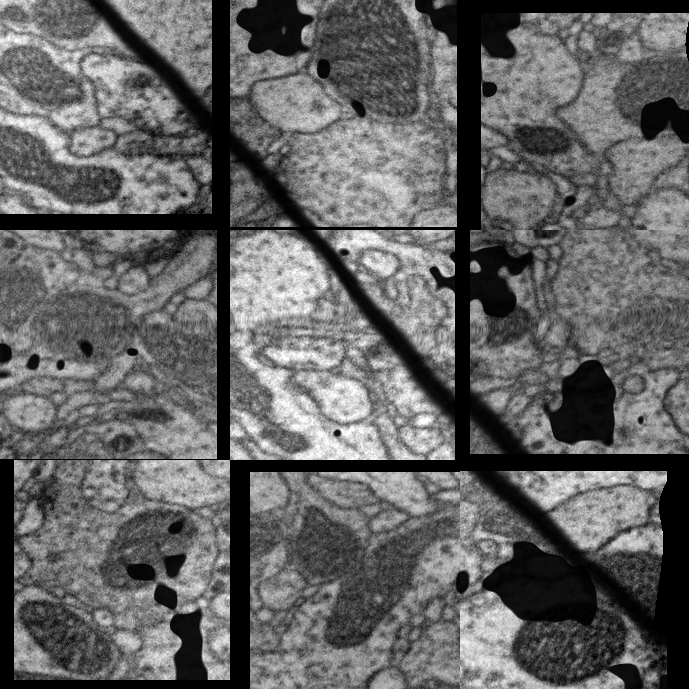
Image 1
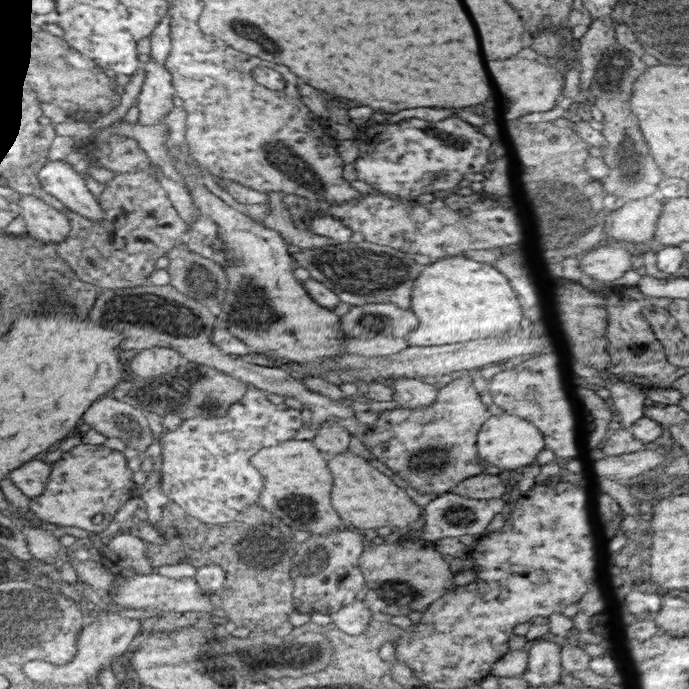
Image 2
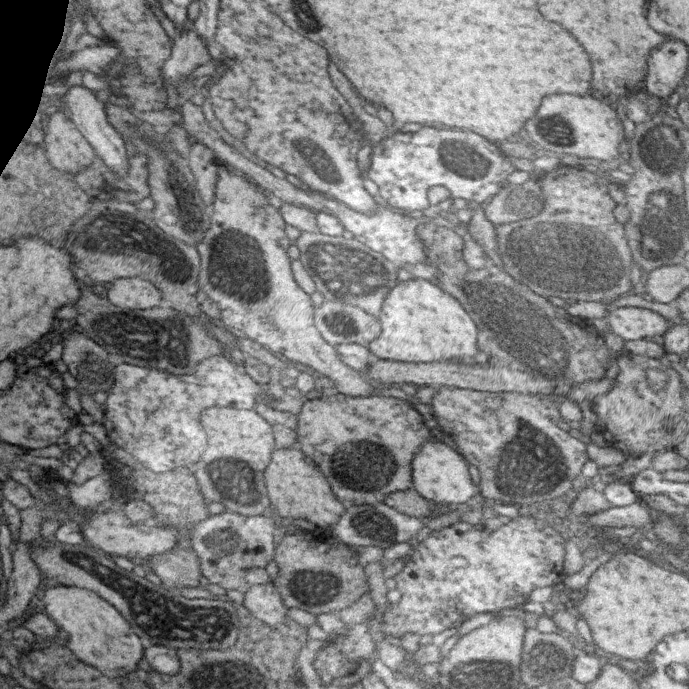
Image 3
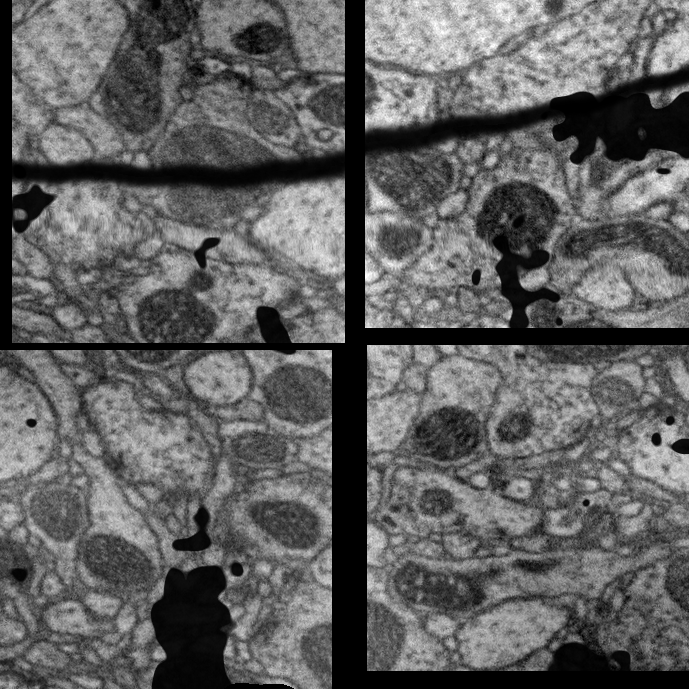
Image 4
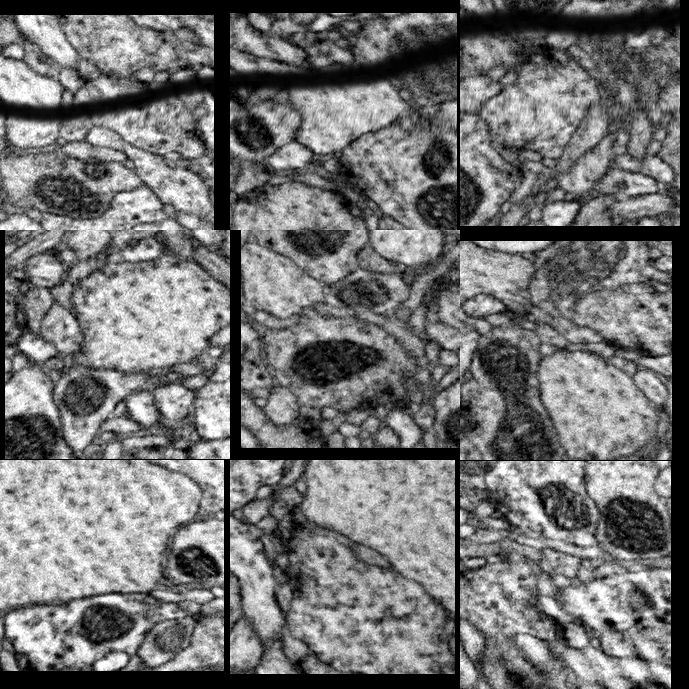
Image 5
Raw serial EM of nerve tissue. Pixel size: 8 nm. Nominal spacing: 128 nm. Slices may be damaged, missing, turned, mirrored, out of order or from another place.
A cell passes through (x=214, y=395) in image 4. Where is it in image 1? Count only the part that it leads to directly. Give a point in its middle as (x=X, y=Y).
(x=344, y=400)

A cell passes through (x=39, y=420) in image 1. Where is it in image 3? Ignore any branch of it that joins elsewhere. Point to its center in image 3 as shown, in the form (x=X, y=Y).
(x=134, y=293)

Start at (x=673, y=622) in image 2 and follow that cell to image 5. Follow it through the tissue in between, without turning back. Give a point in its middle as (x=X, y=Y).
(x=174, y=403)

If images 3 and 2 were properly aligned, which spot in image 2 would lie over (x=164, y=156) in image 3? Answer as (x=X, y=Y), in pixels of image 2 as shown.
(x=154, y=215)

